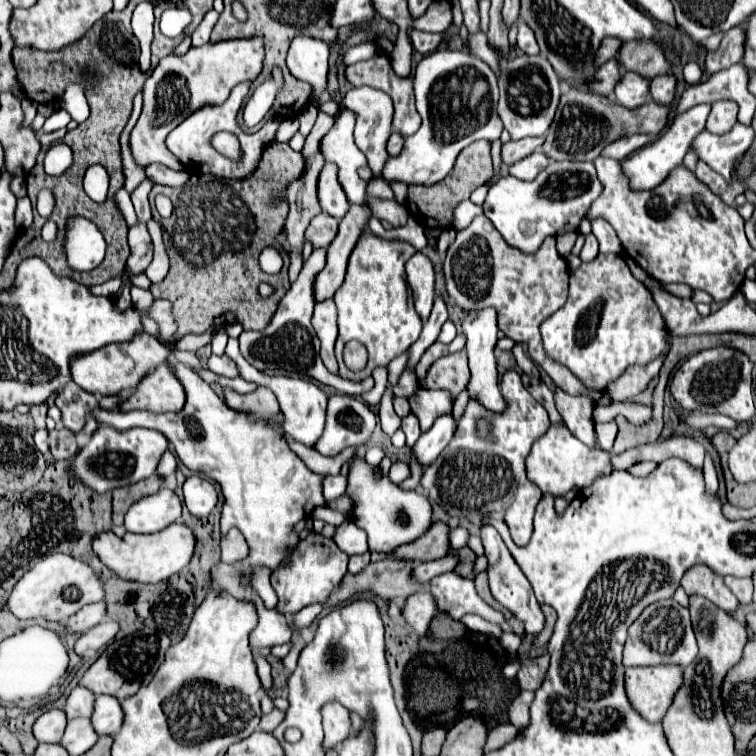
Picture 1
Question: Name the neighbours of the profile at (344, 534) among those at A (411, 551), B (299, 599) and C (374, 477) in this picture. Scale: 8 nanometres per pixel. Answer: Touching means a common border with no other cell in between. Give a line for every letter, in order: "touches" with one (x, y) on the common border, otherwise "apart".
A: apart
B: touches (339, 547)
C: touches (363, 530)

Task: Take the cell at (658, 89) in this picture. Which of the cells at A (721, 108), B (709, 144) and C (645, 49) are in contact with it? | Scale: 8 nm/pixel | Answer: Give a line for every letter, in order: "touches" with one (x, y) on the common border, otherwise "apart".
A: apart
B: apart
C: touches (658, 75)

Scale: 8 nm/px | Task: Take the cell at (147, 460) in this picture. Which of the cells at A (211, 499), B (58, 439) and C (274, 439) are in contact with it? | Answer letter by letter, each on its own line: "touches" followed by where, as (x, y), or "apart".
A: apart
B: touches (76, 454)
C: touches (140, 427)

